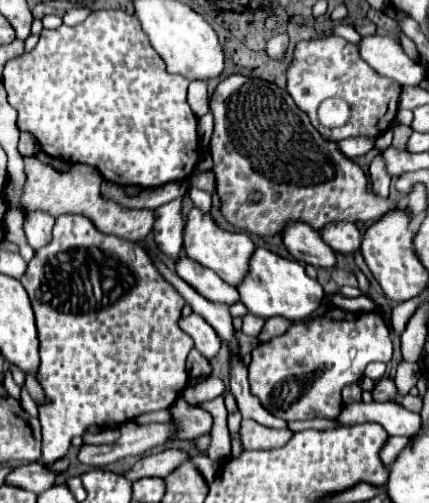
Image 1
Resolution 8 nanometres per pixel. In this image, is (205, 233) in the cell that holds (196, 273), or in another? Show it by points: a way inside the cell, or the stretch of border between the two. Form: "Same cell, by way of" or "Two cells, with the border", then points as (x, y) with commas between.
Two cells, with the border (186, 256), (190, 260), (194, 260), (194, 262), (198, 262), (198, 264), (202, 264), (207, 269), (214, 271), (224, 282), (236, 287)

